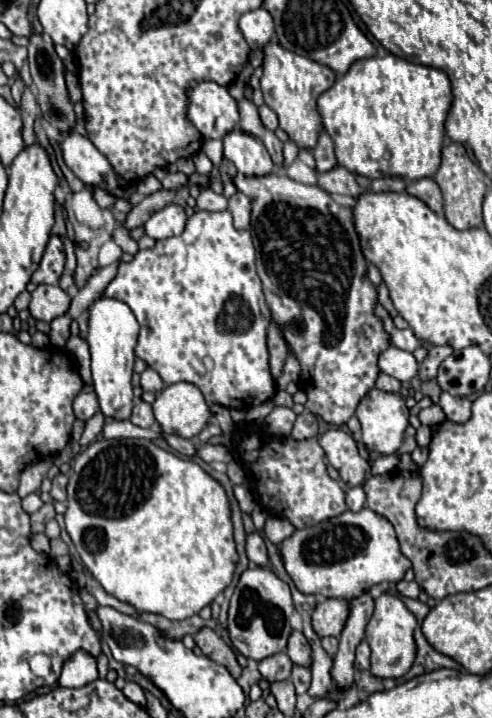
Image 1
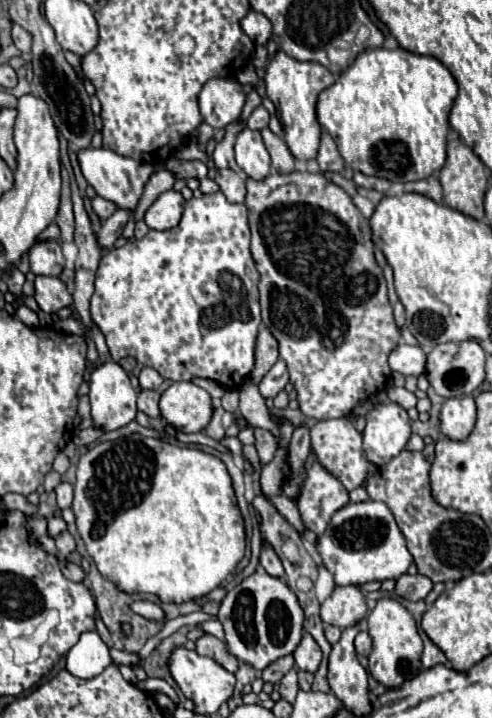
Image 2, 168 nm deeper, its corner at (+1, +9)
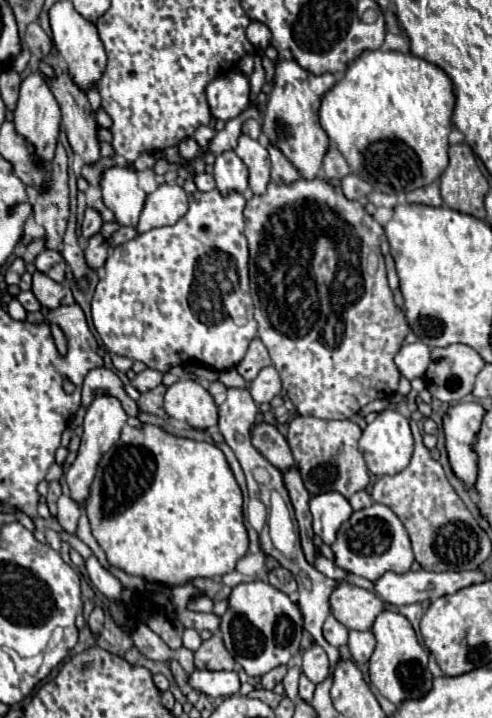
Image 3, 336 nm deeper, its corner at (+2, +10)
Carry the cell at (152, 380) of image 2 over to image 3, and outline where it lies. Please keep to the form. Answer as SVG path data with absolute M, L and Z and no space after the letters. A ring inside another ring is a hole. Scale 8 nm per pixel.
M144 369L142 373L138 373L132 381L132 385L140 391L140 393L146 393L154 387L158 387L162 383L162 373L160 371L154 371L154 369Z

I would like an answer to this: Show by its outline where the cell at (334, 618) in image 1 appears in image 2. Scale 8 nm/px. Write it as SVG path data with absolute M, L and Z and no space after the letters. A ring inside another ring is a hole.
M337 586L321 604L321 620L339 628L355 626L367 616L369 608L357 586Z

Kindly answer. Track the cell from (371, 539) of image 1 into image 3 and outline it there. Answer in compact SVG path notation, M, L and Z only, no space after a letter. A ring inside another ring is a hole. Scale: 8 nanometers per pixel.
M374 503L372 507L354 511L350 519L344 521L342 527L338 529L336 541L330 547L334 553L334 563L340 569L346 569L368 581L378 581L388 571L406 573L414 563L412 545L402 521L390 507L382 503Z

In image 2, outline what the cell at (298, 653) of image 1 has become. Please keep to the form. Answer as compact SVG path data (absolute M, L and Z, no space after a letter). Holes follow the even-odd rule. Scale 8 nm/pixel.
M305 632L303 634L303 640L297 646L297 650L293 652L293 656L295 656L295 664L297 664L299 670L315 674L315 670L319 668L319 662L321 662L321 656L323 654L321 654L317 642L311 638L311 634Z

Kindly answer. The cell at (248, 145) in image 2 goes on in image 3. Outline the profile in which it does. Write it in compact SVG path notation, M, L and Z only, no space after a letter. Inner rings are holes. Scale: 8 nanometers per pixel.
M240 135L238 139L238 147L236 147L236 155L244 161L244 165L250 171L250 189L254 195L264 193L266 185L270 181L270 159L268 159L268 151L266 147L246 135Z

